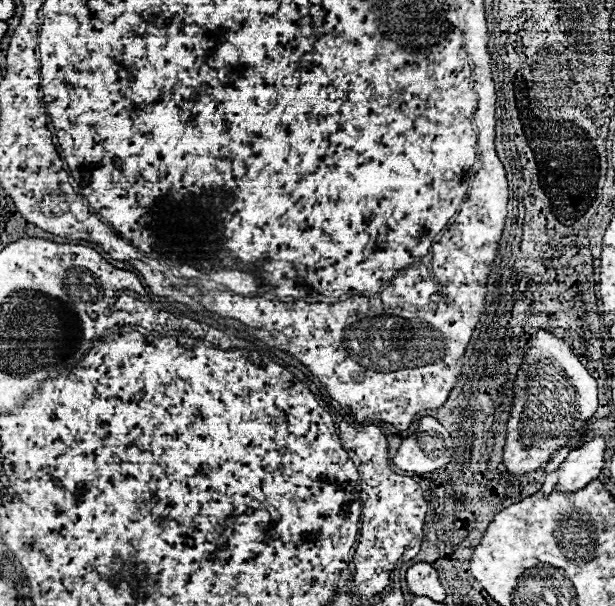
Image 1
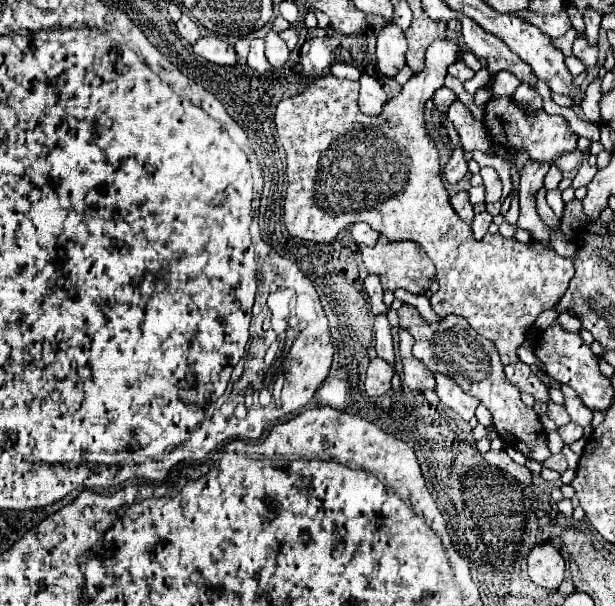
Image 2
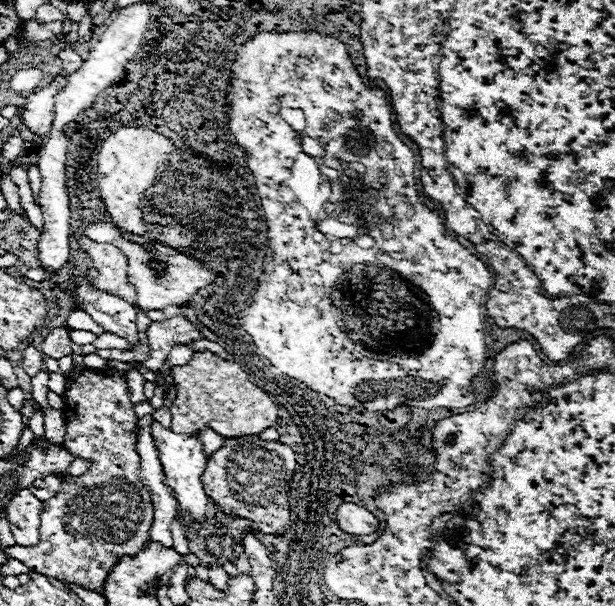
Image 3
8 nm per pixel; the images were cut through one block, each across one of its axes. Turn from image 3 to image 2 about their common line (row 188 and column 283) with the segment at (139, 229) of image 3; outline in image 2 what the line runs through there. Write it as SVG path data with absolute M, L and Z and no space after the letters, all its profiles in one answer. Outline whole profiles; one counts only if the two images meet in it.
M454 40L432 42L426 52L426 68L414 74L402 86L402 92L384 104L378 116L366 116L356 106L358 82L340 80L332 74L316 78L302 94L280 100L274 124L288 158L290 176L284 198L284 222L286 230L294 238L319 244L334 240L342 230L356 222L370 224L378 234L384 234L392 242L418 242L436 264L436 280L440 290L430 298L434 312L440 316L456 314L466 318L480 336L496 344L502 364L512 364L518 362L516 350L524 342L526 330L534 324L538 314L556 306L568 290L574 266L572 260L558 256L554 250L546 250L540 242L520 244L514 238L502 238L500 234L486 234L480 242L476 242L472 238L472 230L468 230L468 224L464 224L452 210L448 192L440 178L440 154L424 122L424 104L438 88L444 86L446 70L456 62L458 50L460 46Z

